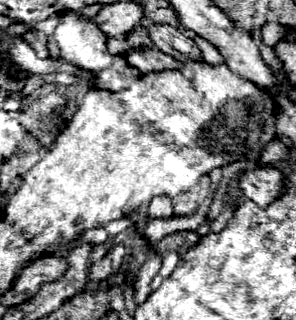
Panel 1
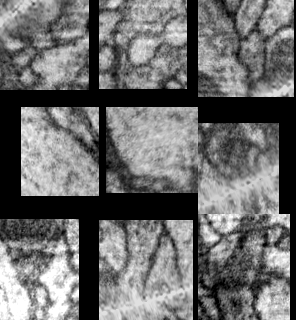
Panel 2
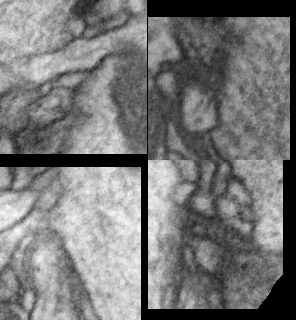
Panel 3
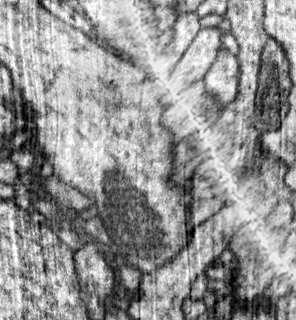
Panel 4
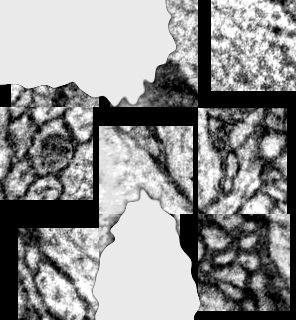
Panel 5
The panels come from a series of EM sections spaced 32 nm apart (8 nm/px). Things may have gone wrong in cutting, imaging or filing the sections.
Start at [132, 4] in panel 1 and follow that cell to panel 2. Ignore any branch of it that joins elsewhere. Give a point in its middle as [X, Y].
[112, 248]

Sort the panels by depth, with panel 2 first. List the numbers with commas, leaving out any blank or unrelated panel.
2, 5, 4, 3, 1

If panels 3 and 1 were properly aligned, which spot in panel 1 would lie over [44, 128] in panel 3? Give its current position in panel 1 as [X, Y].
[157, 49]

